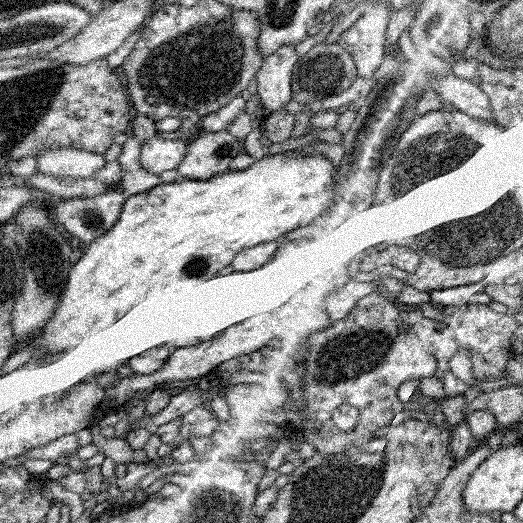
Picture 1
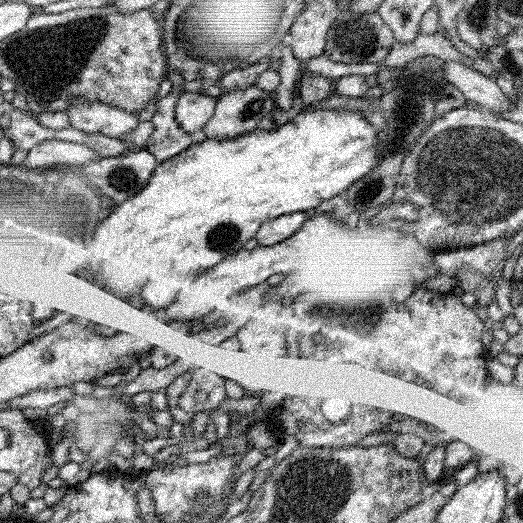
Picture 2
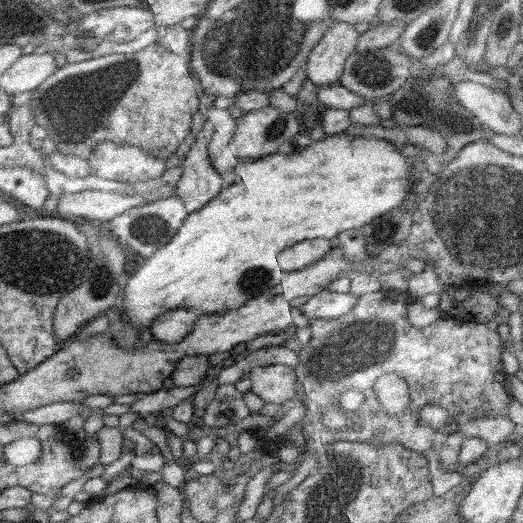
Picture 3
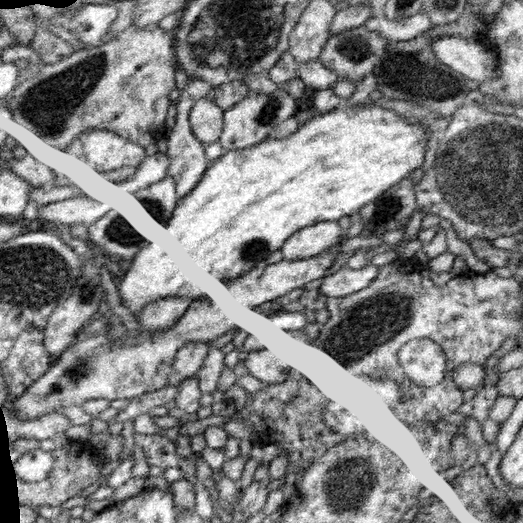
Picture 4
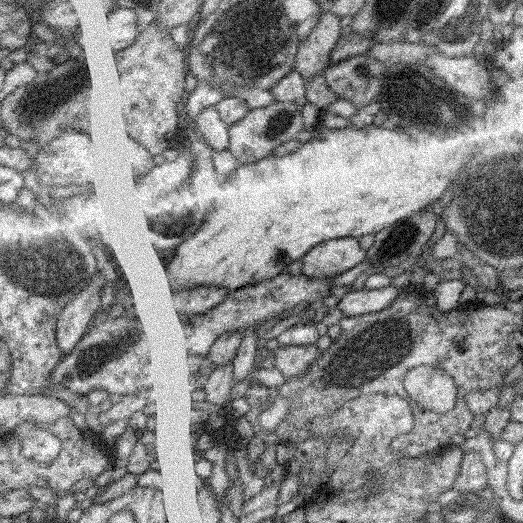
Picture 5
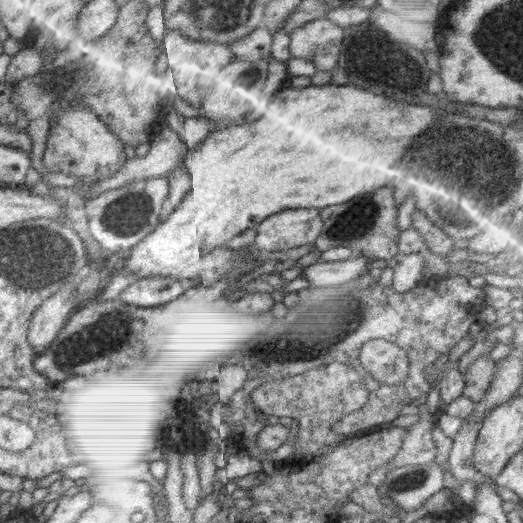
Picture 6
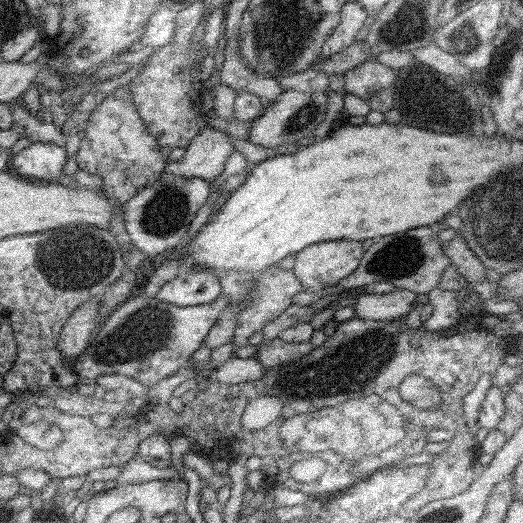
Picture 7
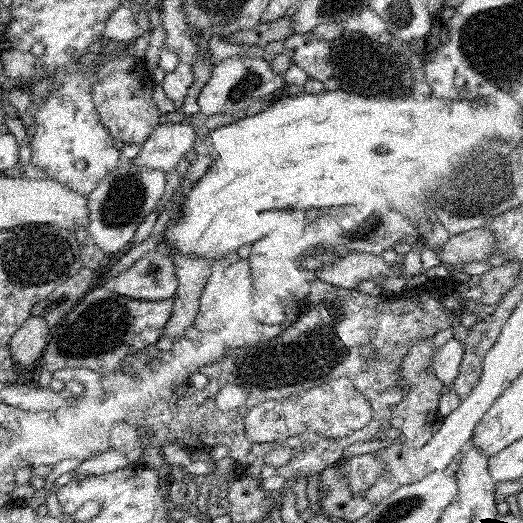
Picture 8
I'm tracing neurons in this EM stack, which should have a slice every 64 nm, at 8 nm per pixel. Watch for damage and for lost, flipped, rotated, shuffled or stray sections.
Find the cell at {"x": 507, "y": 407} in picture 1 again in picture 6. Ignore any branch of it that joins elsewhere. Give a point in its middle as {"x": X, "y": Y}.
{"x": 478, "y": 381}

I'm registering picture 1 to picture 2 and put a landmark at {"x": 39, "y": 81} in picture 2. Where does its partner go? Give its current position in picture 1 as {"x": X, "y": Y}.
{"x": 0, "y": 129}

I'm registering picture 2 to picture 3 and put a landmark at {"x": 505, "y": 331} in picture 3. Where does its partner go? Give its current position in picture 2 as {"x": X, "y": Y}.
{"x": 485, "y": 306}

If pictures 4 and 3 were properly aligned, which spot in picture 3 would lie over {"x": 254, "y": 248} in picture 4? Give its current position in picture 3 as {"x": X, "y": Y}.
{"x": 258, "y": 276}

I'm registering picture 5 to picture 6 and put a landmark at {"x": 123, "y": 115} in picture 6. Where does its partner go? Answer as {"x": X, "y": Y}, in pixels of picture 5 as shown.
{"x": 144, "y": 121}

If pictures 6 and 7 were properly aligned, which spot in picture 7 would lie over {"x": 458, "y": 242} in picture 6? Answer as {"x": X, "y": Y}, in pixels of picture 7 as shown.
{"x": 498, "y": 276}

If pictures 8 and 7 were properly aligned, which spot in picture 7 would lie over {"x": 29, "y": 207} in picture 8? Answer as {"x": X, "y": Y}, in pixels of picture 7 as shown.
{"x": 74, "y": 210}

